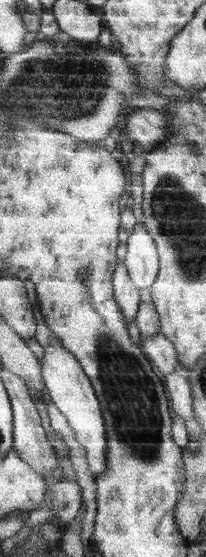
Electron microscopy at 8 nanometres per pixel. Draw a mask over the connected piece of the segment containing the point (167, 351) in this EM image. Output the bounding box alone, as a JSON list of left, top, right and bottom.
[142,332,182,375]

